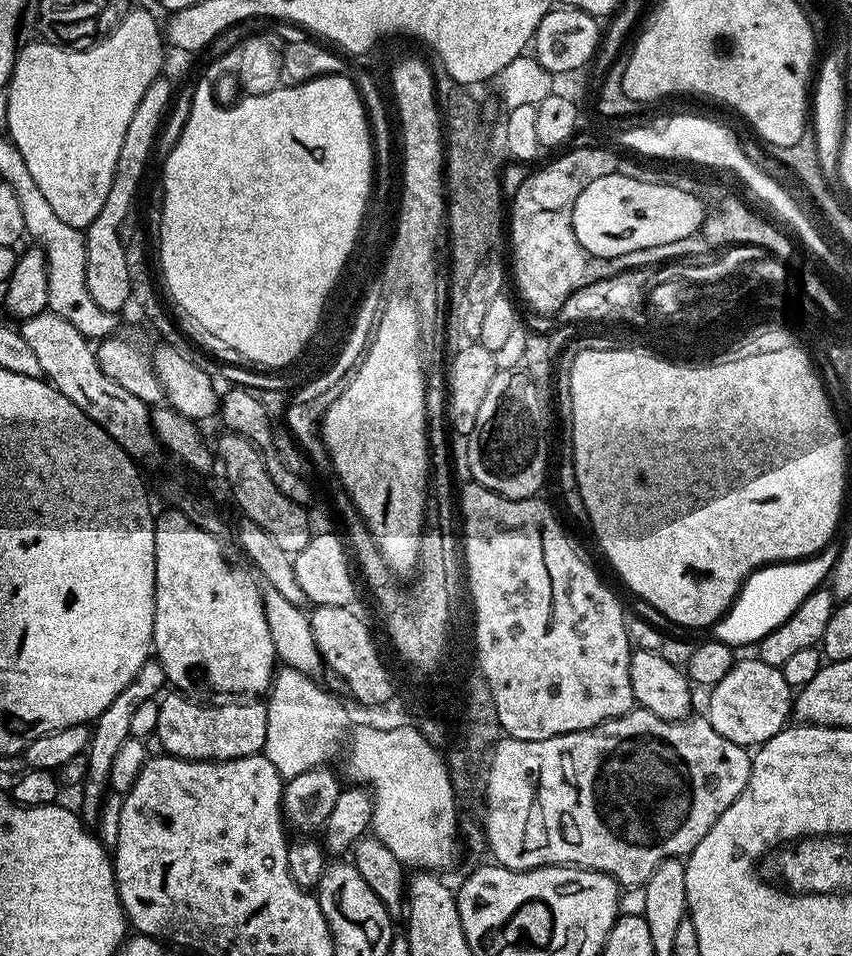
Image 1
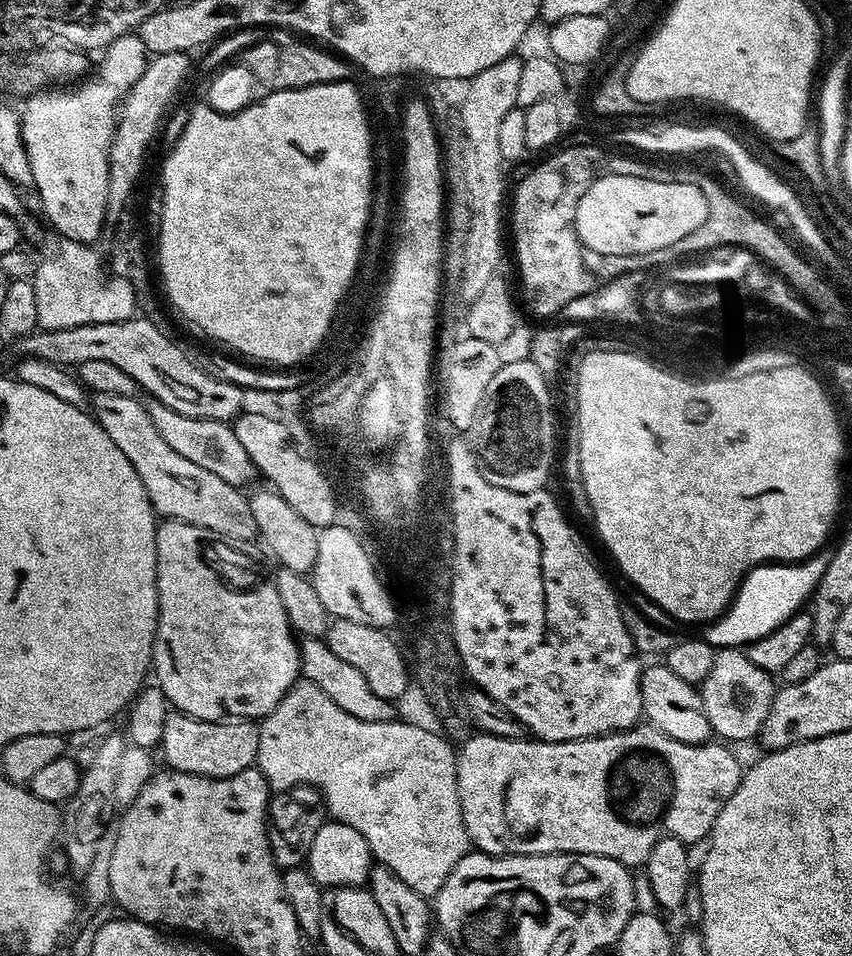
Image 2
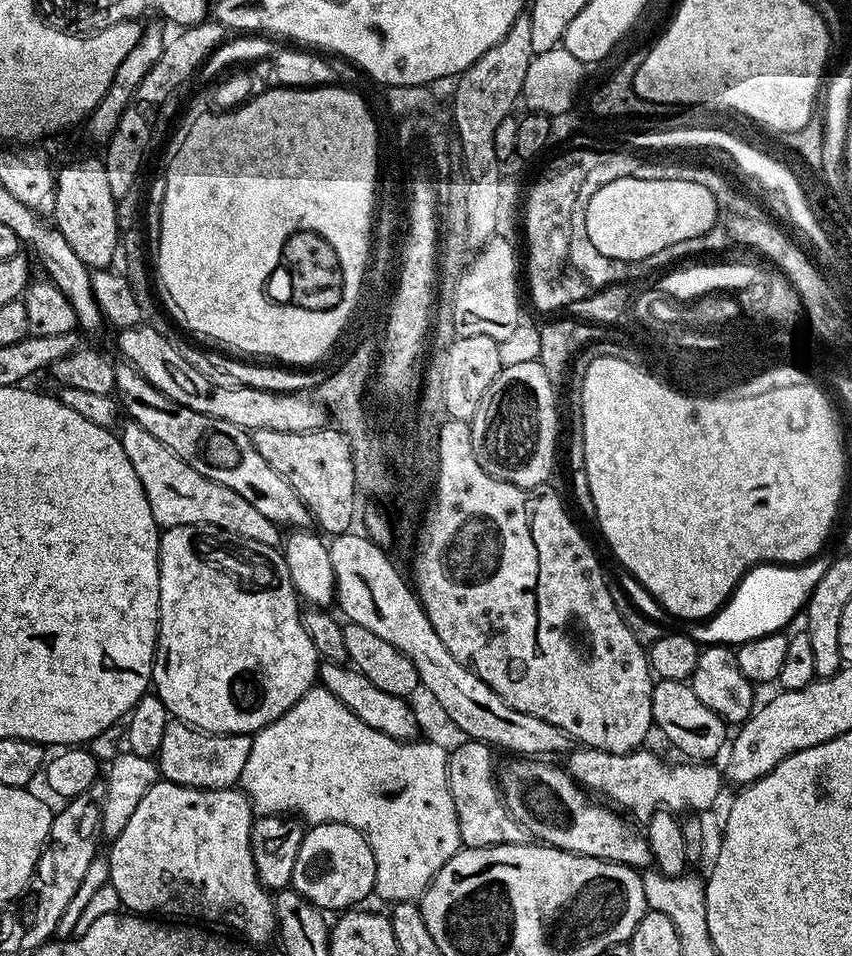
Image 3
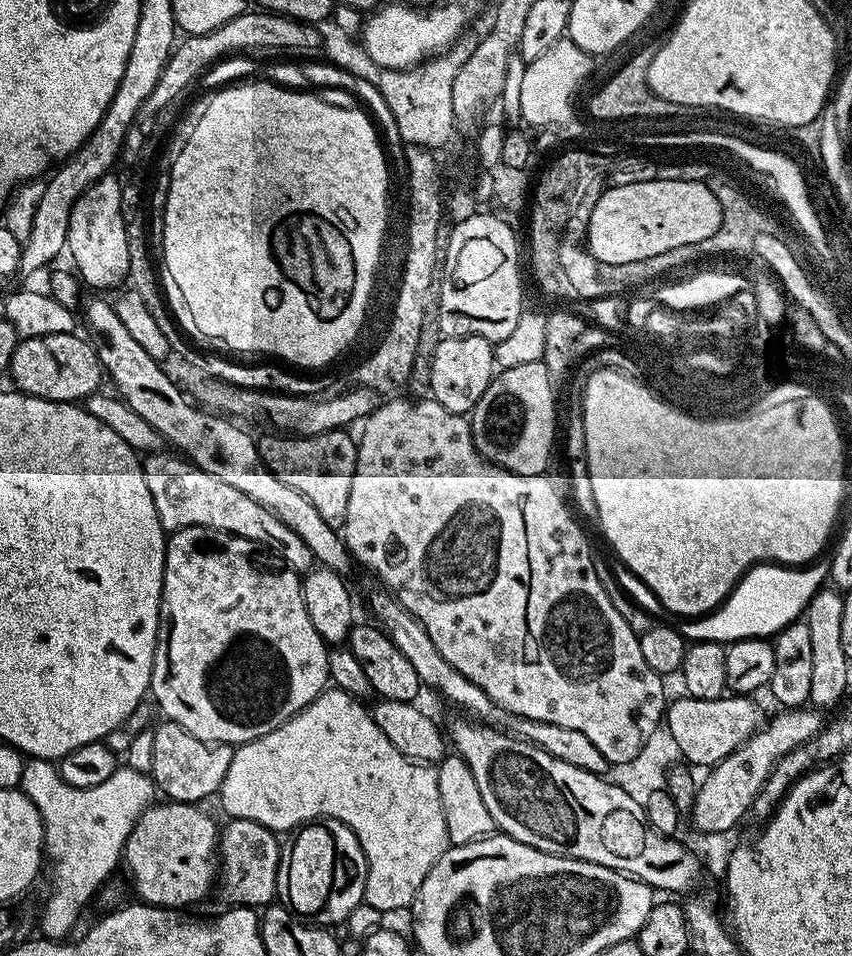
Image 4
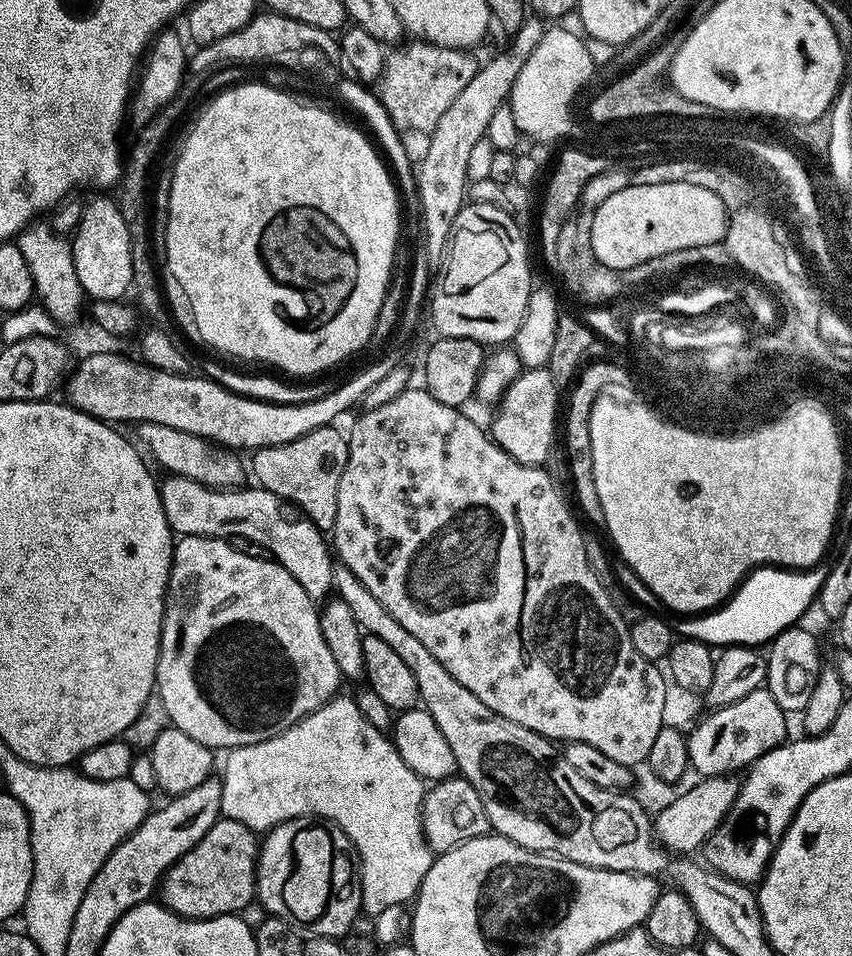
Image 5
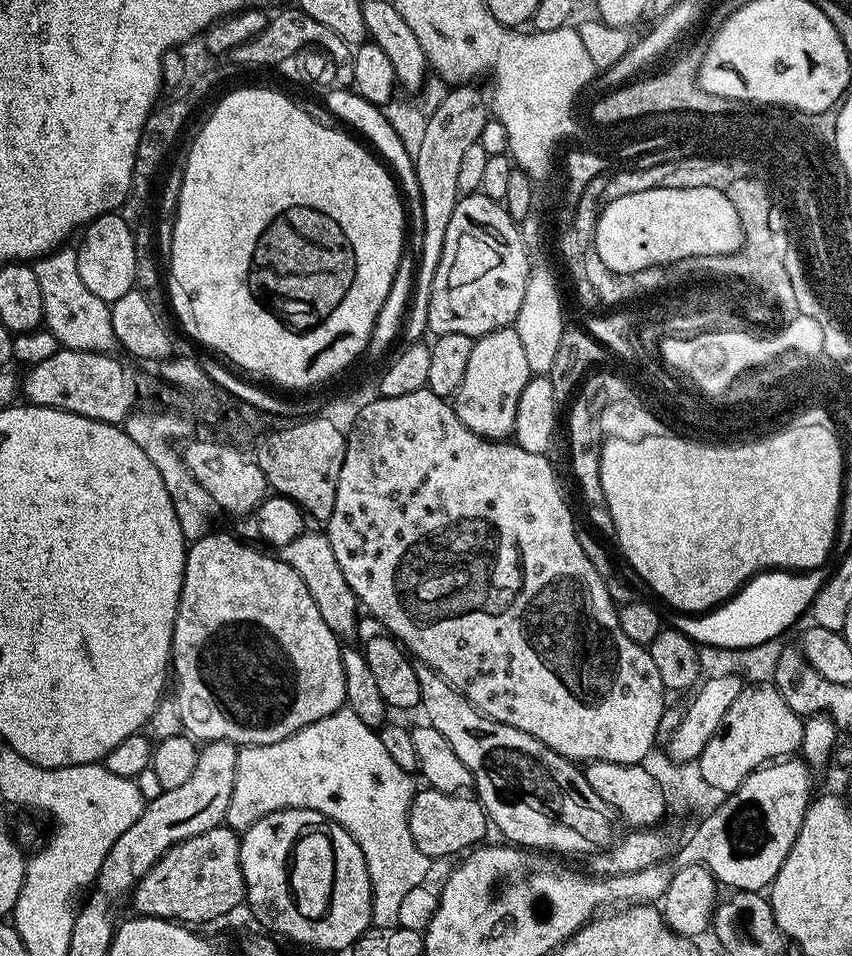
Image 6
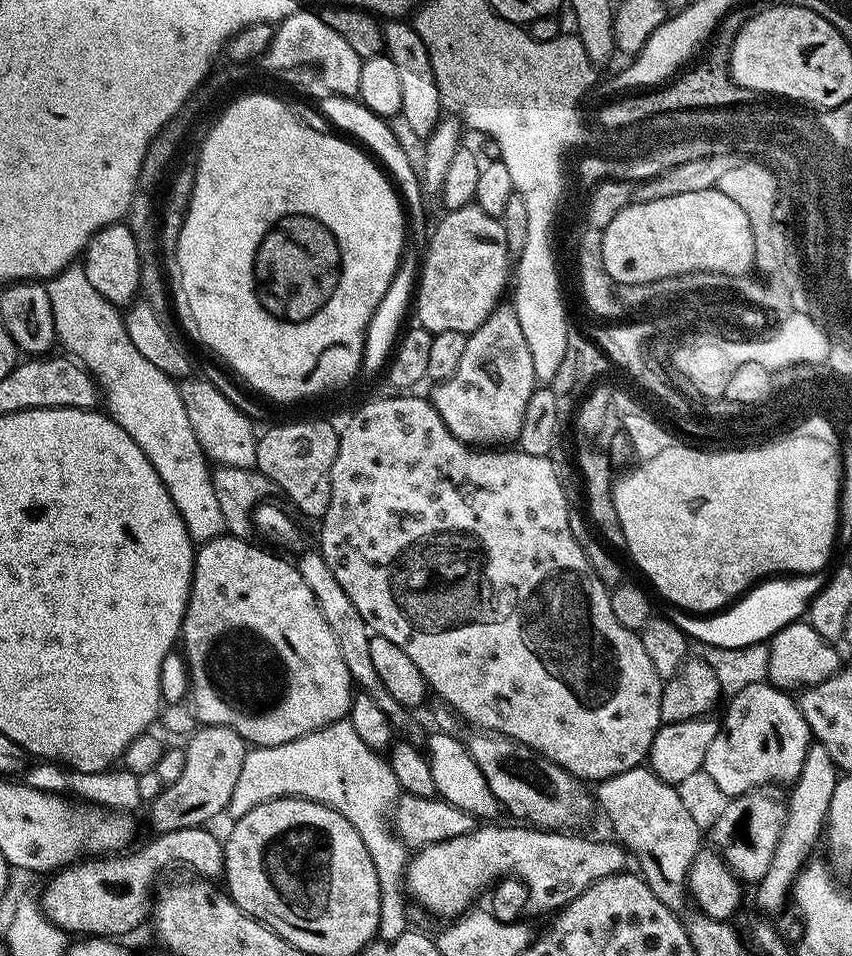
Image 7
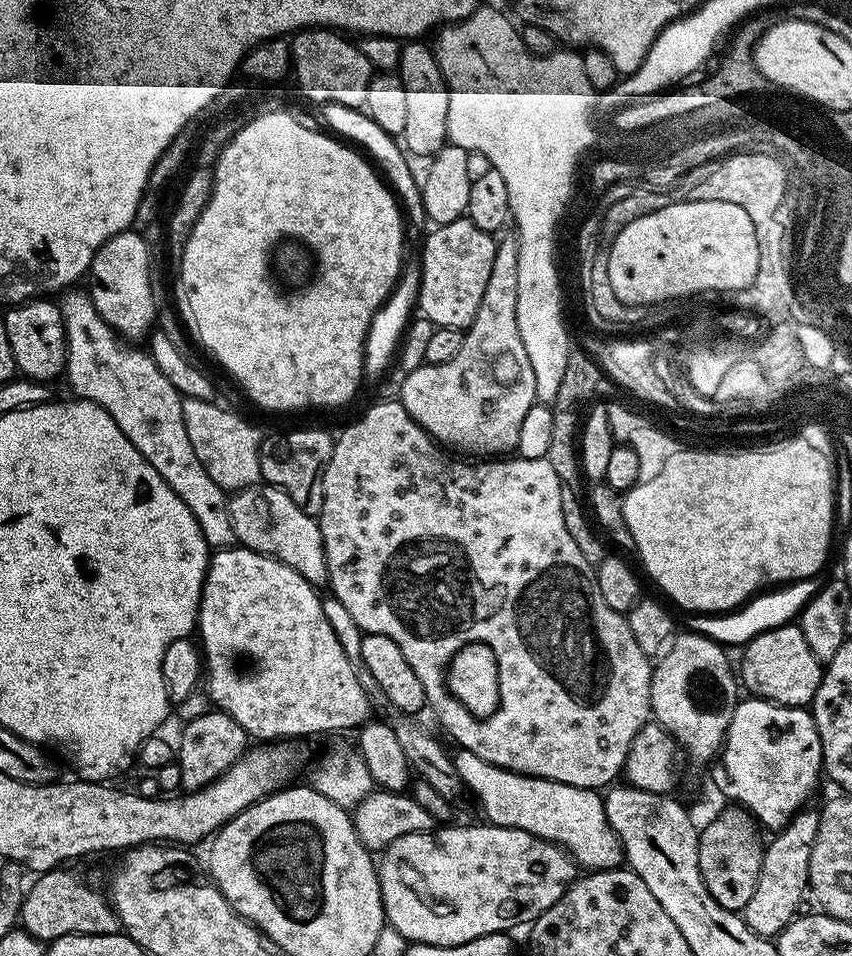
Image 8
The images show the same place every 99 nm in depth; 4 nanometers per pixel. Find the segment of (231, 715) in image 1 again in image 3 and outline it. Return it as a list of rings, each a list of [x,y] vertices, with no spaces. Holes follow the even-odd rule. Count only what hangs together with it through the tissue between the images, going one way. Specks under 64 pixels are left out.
[[[169,719],[158,753],[161,777],[178,786],[191,788],[231,788],[239,785],[240,775],[250,758],[252,736],[249,733],[202,732],[182,720]]]

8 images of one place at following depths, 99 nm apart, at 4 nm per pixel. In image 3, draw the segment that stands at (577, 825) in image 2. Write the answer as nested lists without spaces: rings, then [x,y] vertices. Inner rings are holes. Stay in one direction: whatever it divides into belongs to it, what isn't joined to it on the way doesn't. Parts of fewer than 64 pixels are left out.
[[[469,740],[464,746],[449,751],[448,781],[450,782],[450,798],[454,798],[454,814],[458,814],[458,830],[460,842],[465,848],[489,848],[499,844],[519,844],[525,839],[526,833],[518,822],[506,810],[498,787],[498,764],[492,761],[493,749],[489,745]],[[587,746],[577,749],[577,752],[569,751],[566,756],[566,771],[572,775],[573,780],[636,822],[647,822],[661,809],[677,814],[685,810],[700,814],[703,808],[710,807],[720,796],[722,772],[712,762],[680,762],[684,764],[672,765],[645,750],[614,754]]]

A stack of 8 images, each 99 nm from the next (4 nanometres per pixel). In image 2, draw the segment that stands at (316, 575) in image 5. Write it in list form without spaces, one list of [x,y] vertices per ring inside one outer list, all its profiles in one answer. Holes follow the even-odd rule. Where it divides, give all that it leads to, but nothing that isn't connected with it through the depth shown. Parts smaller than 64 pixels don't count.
[[[95,393],[90,400],[90,412],[102,430],[110,434],[110,442],[114,442],[114,446],[130,458],[130,466],[138,470],[138,478],[142,478],[142,486],[146,486],[146,494],[157,517],[202,526],[218,534],[230,534],[230,538],[257,539],[249,497],[243,496],[239,487],[224,482],[218,475],[202,470],[197,463],[177,454],[159,436],[158,430],[154,430],[150,414],[146,414],[143,403],[136,396]]]

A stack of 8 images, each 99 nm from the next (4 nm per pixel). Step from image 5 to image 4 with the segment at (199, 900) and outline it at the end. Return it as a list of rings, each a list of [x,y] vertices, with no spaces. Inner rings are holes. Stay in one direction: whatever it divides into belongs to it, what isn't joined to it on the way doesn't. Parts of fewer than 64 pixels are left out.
[[[249,820],[227,821],[228,825],[221,827],[218,832],[218,892],[225,896],[232,906],[263,909],[277,899],[276,887],[278,886],[278,866],[282,851],[281,837],[266,826]]]

